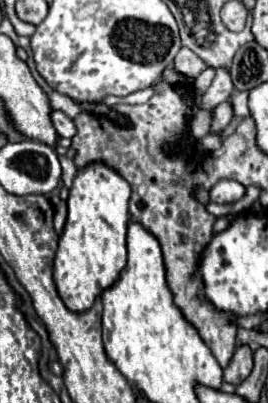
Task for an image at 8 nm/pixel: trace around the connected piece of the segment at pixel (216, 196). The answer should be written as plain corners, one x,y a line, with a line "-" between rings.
223,179
223,181
215,183
215,187
211,187
209,197
211,197
211,201
215,201
215,203
221,205
221,203
233,203
233,201
241,199
243,193
245,193
245,187
241,183

